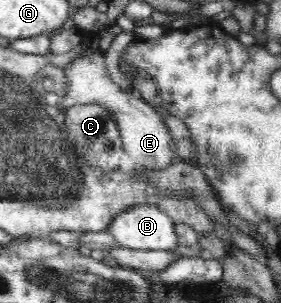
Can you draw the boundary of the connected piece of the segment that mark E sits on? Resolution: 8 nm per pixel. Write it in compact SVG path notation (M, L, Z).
M92 55L85 59L74 59L67 67L62 67L66 81L59 104L65 109L76 104L104 104L110 108L112 116L116 119L116 126L120 132L124 151L134 159L134 163L144 164L144 167L164 169L172 166L176 161L174 157L174 139L162 117L156 110L141 97L123 93L118 84L105 73L106 65L103 55Z

